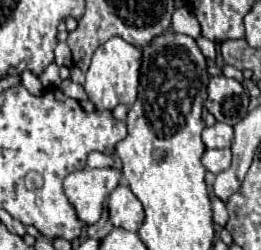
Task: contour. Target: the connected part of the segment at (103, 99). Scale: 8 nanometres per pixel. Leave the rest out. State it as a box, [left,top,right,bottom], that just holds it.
[85,38,141,110]

